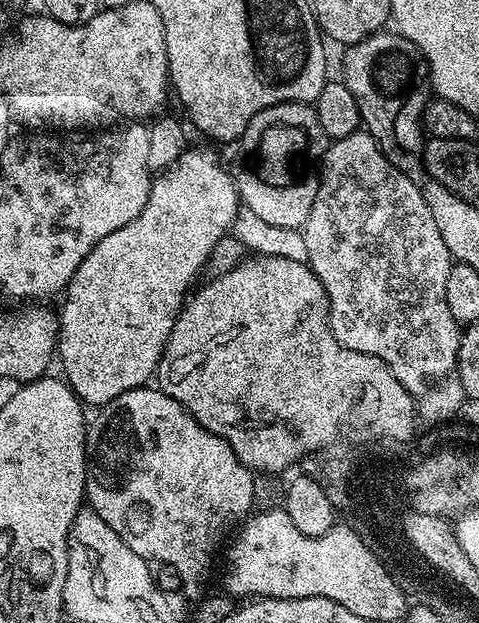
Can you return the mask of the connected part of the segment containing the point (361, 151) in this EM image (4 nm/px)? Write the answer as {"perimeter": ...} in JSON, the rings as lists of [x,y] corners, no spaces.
{"perimeter":[[[366,131],[337,137],[328,145],[318,169],[318,180],[317,194],[314,195],[313,206],[310,207],[309,217],[302,228],[305,253],[303,256],[306,258],[306,264],[314,271],[314,275],[318,275],[328,296],[328,322],[334,331],[334,339],[338,339],[338,343],[350,351],[368,353],[386,363],[394,379],[398,379],[398,383],[402,383],[402,387],[406,387],[409,393],[423,394],[425,389],[431,389],[436,382],[444,380],[456,369],[456,356],[462,332],[460,322],[450,315],[450,303],[446,303],[446,279],[454,262],[450,251],[446,251],[446,243],[442,243],[442,235],[438,235],[438,227],[430,216],[430,207],[426,207],[426,199],[422,199],[418,186],[405,173],[390,164],[384,152],[376,145],[375,139]]]}

